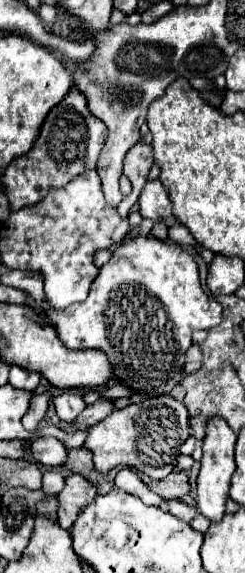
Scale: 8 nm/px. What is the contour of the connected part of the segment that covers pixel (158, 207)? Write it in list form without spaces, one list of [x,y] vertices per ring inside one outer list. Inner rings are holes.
[[[158,179],[146,183],[146,187],[142,189],[142,195],[140,195],[138,203],[140,203],[142,217],[148,217],[152,221],[172,217],[170,195],[168,195],[166,187]]]

